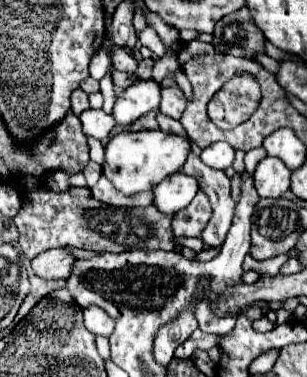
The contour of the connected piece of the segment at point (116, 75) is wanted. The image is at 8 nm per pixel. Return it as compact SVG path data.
M114 70L114 72L112 72L112 78L114 78L114 86L116 86L116 88L120 88L120 90L124 90L124 88L132 86L132 84L138 80L138 76L136 76L136 74L124 74L124 72L118 72L118 70Z

